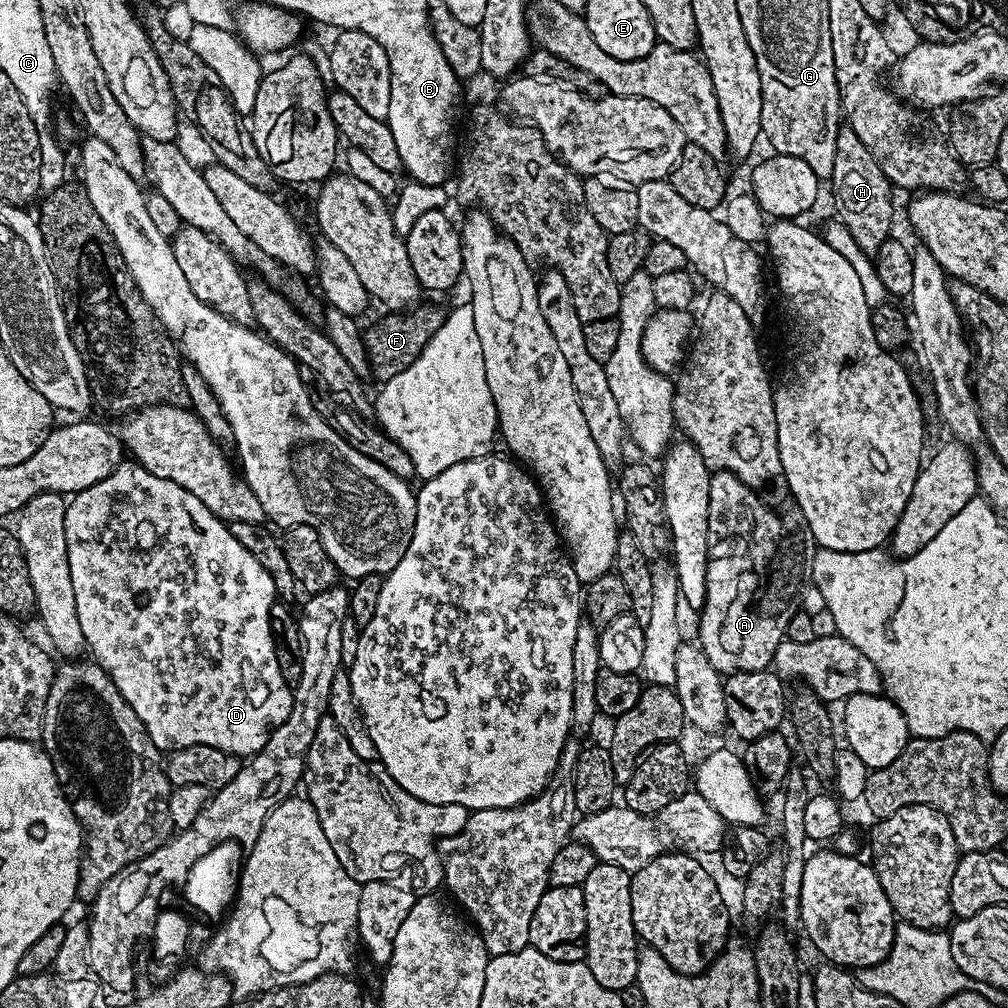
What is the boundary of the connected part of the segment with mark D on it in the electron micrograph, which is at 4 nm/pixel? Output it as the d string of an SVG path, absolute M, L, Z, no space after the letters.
M139 462L128 463L120 463L109 476L102 478L102 482L94 482L94 486L75 493L67 501L66 550L70 558L70 582L74 582L74 602L78 606L78 622L82 625L87 651L93 652L95 663L108 671L122 698L126 698L134 714L138 714L146 726L156 748L171 754L180 748L212 746L239 758L251 758L266 746L272 731L286 722L292 705L292 688L278 670L276 637L270 618L272 605L278 600L274 578L270 578L264 564L258 562L258 558L254 558L254 554L250 554L234 534L230 534L228 524L206 510L190 490L150 474Z

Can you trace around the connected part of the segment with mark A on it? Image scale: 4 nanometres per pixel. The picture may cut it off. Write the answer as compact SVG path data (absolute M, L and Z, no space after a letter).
M712 472L710 475L710 510L708 511L708 569L706 570L706 598L704 607L699 609L700 616L700 639L698 645L705 652L714 670L721 674L731 674L733 672L762 672L772 664L774 654L778 646L787 637L787 627L794 614L801 611L802 593L806 587L806 577L810 572L810 537L808 529L804 526L795 528L792 524L787 524L770 505L764 504L764 500L757 489L746 486L746 482L739 480L732 472Z

